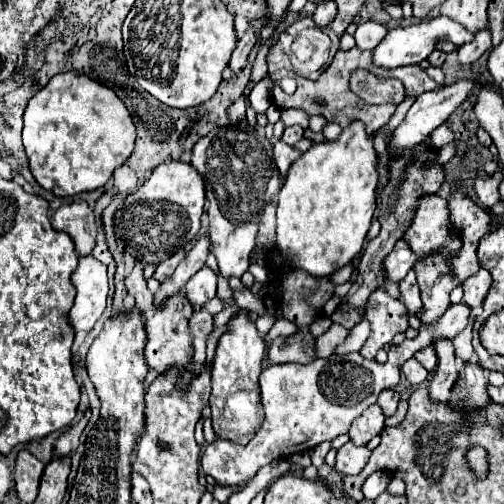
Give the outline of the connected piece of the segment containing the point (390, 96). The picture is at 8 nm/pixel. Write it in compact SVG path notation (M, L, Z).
M351 71L349 87L365 103L393 103L399 105L405 99L405 87L399 79L377 77L371 71Z

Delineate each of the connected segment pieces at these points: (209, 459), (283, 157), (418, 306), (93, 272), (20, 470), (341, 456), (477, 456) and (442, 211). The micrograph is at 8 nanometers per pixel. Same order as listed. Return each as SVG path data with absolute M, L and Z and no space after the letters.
M457 303L451 305L435 323L421 323L419 335L415 339L405 339L401 345L391 345L387 363L365 359L359 353L347 353L315 359L307 365L263 365L259 385L265 421L261 429L245 447L229 441L215 441L207 445L201 457L205 475L211 475L219 487L245 485L263 465L287 459L293 453L309 451L323 441L333 441L335 437L347 433L353 419L371 407L381 391L397 387L401 365L407 359L411 359L423 347L433 347L439 339L457 337L467 327L469 313L471 309L467 305Z
M301 139L295 147L283 143L283 141L275 141L275 149L273 149L273 159L275 159L275 165L279 169L279 175L285 177L287 175L287 169L291 167L293 161L297 161L313 143L307 141L307 139Z
M411 269L401 281L399 281L399 291L405 307L409 309L409 315L419 315L423 309L421 297L419 297L419 285L417 285L417 275Z
M79 257L79 265L71 277L77 297L69 311L73 331L91 331L101 317L107 301L107 267L95 257Z
M19 451L15 461L15 491L19 501L33 503L37 499L43 469L45 465L37 457L29 451Z
M351 441L337 451L337 471L343 475L359 475L367 465L371 451L367 447L357 447Z
M483 447L471 449L471 451L467 453L467 461L469 461L469 465L471 465L471 469L473 469L473 473L475 473L477 477L487 475L487 457L485 457L485 449L483 449Z
M439 195L423 197L405 239L417 257L429 257L439 251L455 255L461 245L461 235L459 227L451 225L447 201Z

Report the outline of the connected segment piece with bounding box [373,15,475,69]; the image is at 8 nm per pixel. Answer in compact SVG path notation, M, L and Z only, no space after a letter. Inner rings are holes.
M443 15L431 19L431 21L423 21L419 25L409 25L409 27L397 27L393 31L387 33L387 37L375 47L373 51L373 63L379 65L379 67L385 67L385 69L393 69L393 67L401 67L401 65L415 65L415 63L421 63L423 59L427 59L437 41L451 41L455 47L461 47L465 45L467 41L471 41L475 35L473 33L467 33L467 29L463 25L459 25L457 21L453 19L447 19Z

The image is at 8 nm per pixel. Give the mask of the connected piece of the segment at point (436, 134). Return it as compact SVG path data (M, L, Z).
M447 123L439 125L439 129L435 129L435 131L431 133L431 147L433 147L435 143L447 145L447 143L451 143L451 141L453 141L453 131L451 131L451 127L449 127Z

